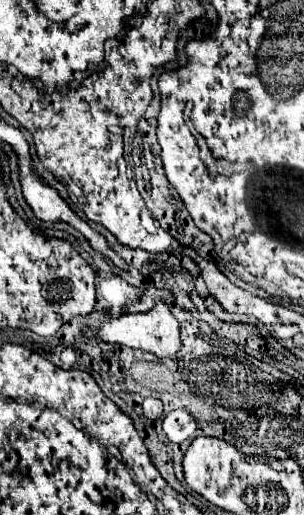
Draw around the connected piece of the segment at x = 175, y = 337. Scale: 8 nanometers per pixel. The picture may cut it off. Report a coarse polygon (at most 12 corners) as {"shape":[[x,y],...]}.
{"shape":[[165,301],[123,313],[85,337],[173,357],[179,321]]}

